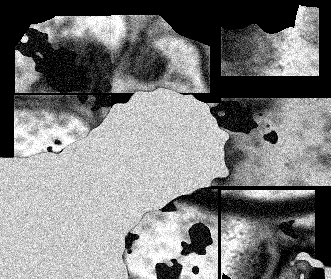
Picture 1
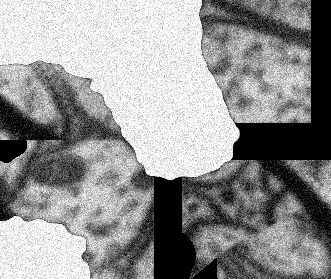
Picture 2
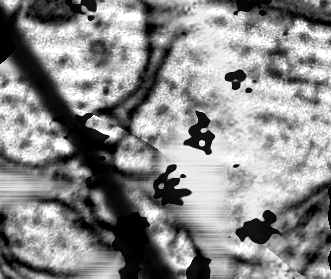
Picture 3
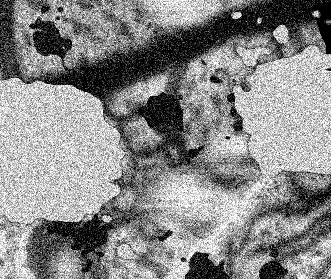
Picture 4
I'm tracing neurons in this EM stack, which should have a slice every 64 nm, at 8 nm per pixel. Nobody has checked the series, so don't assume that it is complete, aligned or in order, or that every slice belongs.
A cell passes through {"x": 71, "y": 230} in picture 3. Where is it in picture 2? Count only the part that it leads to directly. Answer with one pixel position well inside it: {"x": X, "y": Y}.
{"x": 274, "y": 239}

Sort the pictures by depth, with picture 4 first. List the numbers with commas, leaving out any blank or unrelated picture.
4, 1, 2, 3

